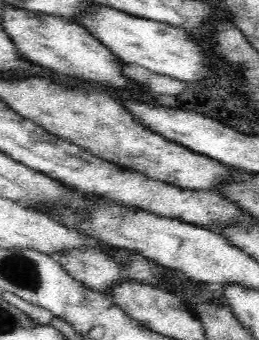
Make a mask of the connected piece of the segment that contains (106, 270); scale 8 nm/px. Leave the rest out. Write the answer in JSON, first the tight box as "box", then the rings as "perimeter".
{"box":[53,249,125,296],"perimeter":[[[99,249],[64,251],[53,258],[68,275],[72,276],[72,279],[94,293],[109,296],[108,291],[112,291],[116,285],[125,281],[125,276],[111,257]]]}

